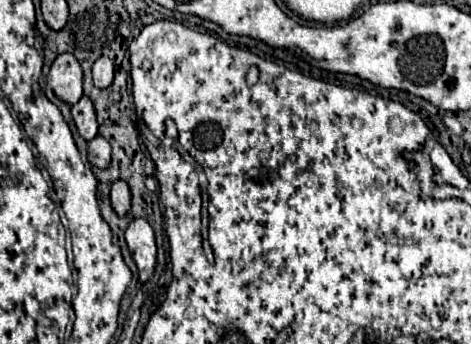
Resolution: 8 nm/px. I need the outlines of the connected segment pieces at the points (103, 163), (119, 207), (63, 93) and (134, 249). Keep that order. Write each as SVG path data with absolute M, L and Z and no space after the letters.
M100 134L88 142L88 160L92 166L108 168L112 160L112 148L108 140L104 140Z
M116 180L112 184L112 192L110 192L110 200L112 200L112 208L118 216L126 216L130 212L130 188L126 182Z
M60 54L54 60L46 82L54 94L70 106L82 98L82 68L72 54Z
M134 218L126 230L126 244L140 272L140 282L146 282L156 266L154 230L146 218Z

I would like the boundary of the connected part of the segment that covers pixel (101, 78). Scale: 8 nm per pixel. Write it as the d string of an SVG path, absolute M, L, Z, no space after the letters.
M100 56L94 66L92 66L92 78L94 78L94 86L98 88L108 88L112 84L114 78L114 64L108 56Z

